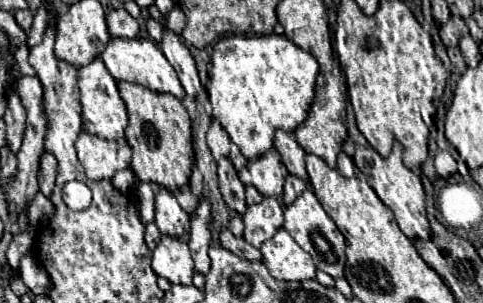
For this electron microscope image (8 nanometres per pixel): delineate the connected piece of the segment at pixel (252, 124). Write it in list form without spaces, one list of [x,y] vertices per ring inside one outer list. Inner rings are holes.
[[[285,35],[223,37],[213,47],[211,81],[207,85],[213,117],[247,159],[257,159],[273,147],[277,129],[295,131],[305,121],[313,101],[317,71],[315,57],[291,43]]]

